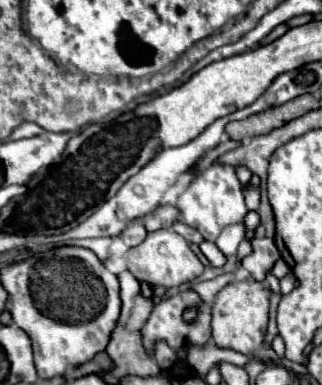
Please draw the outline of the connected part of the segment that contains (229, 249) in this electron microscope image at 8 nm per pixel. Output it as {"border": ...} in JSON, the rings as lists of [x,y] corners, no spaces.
{"border":[[[234,224],[234,226],[226,226],[220,236],[216,238],[216,246],[218,250],[228,258],[234,256],[238,250],[238,244],[244,240],[244,224]]]}

